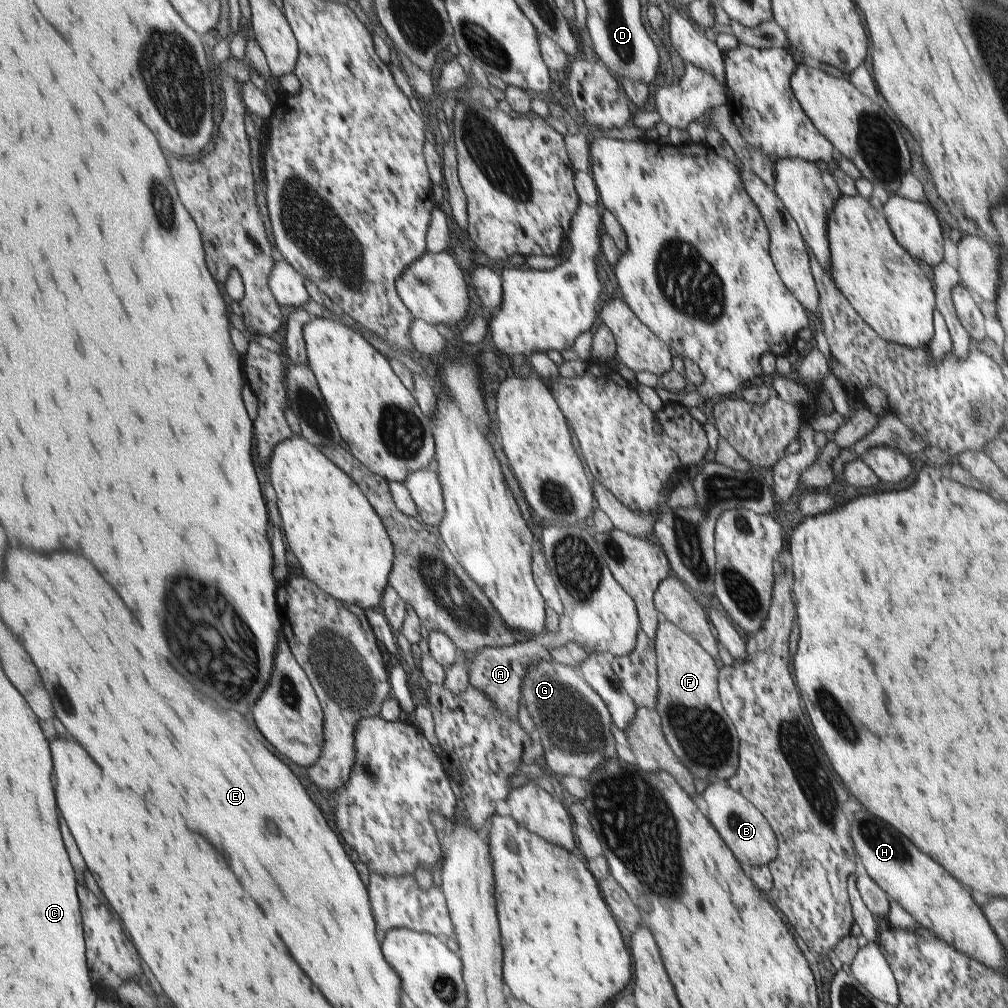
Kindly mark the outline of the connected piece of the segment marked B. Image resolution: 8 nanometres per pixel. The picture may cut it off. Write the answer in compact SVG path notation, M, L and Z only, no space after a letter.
M725 781L707 785L702 795L707 804L709 820L712 821L721 838L725 838L725 844L729 844L733 852L737 852L737 860L741 860L747 866L765 866L767 862L776 858L777 843L773 831L759 810L745 797L725 786Z

